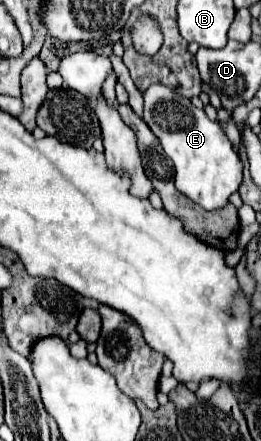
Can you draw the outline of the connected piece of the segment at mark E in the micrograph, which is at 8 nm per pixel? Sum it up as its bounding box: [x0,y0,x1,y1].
[144,82,242,210]

